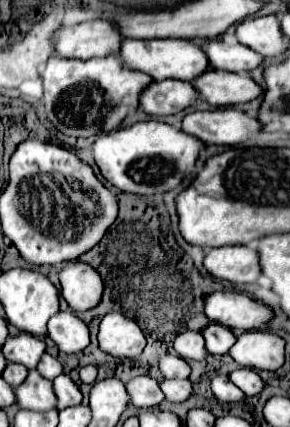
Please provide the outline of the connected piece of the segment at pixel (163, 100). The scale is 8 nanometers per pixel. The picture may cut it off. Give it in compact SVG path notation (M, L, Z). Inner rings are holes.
M152 81L140 95L140 107L148 115L172 115L188 107L190 101L196 97L196 89L186 81Z

